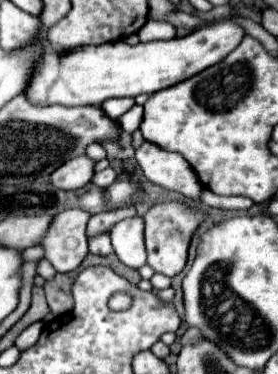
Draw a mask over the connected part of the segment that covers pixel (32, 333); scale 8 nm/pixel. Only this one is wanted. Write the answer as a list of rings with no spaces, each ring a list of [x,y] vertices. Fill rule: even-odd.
[[[38,321],[38,323],[32,323],[30,327],[26,327],[20,335],[18,335],[18,339],[16,339],[16,347],[22,351],[22,349],[28,349],[28,347],[32,347],[36,341],[38,341],[38,337],[40,337],[40,333],[42,333],[42,327],[44,327],[44,323],[42,321]]]

